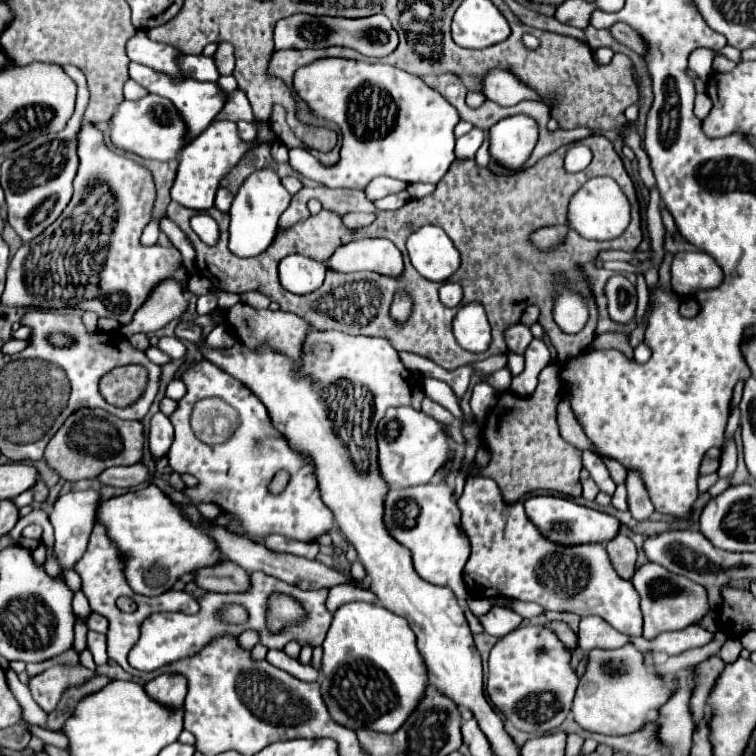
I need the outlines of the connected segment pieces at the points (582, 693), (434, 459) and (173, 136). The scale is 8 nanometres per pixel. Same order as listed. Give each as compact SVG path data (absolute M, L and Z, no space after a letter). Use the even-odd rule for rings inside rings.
M624 645L620 649L592 649L588 653L588 661L590 665L580 677L580 685L572 703L574 721L586 731L602 735L632 733L644 723L654 721L656 711L672 693L664 687L664 681L652 673L652 669L642 665L642 653L634 649L634 645ZM608 661L620 661L626 671L616 673L616 677L608 677L608 673L604 673L604 665L608 665Z
M412 407L388 409L386 417L378 425L376 439L380 477L384 477L386 485L394 489L428 483L434 477L436 469L442 467L450 457L450 445L446 441L442 425L428 415L422 415L422 411L414 411Z
M148 93L146 97L138 101L124 99L120 103L120 109L112 115L110 121L110 141L114 147L124 149L128 153L134 153L142 159L158 159L158 161L170 161L178 155L178 151L184 149L184 121L176 113L174 105L168 99L162 99L158 95Z

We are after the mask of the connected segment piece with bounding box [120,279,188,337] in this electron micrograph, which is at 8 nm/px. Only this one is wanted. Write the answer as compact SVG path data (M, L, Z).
M164 279L152 289L148 301L134 313L132 323L120 327L122 337L134 333L152 333L162 329L174 319L180 319L188 311L188 297L184 285L176 279Z

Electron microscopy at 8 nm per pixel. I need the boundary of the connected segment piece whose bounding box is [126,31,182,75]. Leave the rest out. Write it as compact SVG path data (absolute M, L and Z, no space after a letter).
M136 31L128 39L126 53L128 53L130 61L134 61L134 63L148 65L148 67L168 73L168 75L182 75L180 69L176 67L176 57L180 55L180 51L170 45L150 41L144 31Z

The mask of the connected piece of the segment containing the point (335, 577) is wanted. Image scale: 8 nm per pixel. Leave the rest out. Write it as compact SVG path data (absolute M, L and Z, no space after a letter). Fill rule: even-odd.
M216 525L216 529L212 529L212 537L216 537L216 547L220 547L220 551L230 559L234 561L236 565L240 565L242 569L246 569L248 573L250 571L264 571L276 579L282 579L286 583L292 583L292 585L298 585L300 589L322 589L322 587L334 587L338 583L344 583L344 581L350 581L348 577L336 573L334 569L318 563L318 561L310 561L310 559L304 559L304 557L296 557L296 555L288 555L288 553L272 553L270 549L266 549L264 545L244 537L244 535L238 535L238 533L232 533L228 531L226 527L220 527Z

